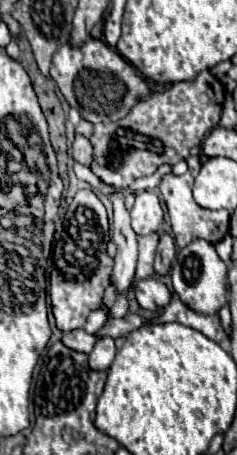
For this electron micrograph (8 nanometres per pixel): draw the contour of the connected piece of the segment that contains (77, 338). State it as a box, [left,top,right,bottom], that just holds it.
[62,329,98,353]

